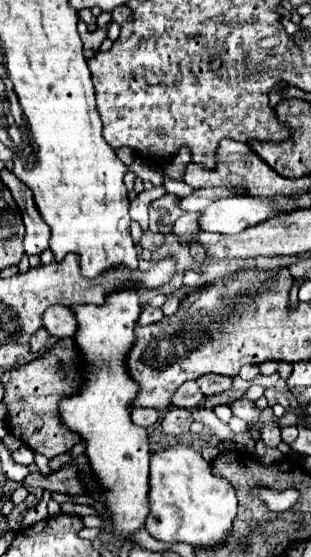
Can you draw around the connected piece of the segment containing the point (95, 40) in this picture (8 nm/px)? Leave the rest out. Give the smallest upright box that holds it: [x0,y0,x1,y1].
[78,20,108,53]

